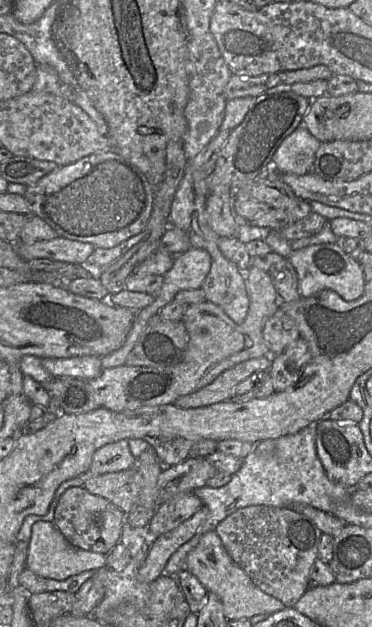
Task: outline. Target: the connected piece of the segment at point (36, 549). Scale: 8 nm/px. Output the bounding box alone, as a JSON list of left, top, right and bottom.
[26,521,106,581]

